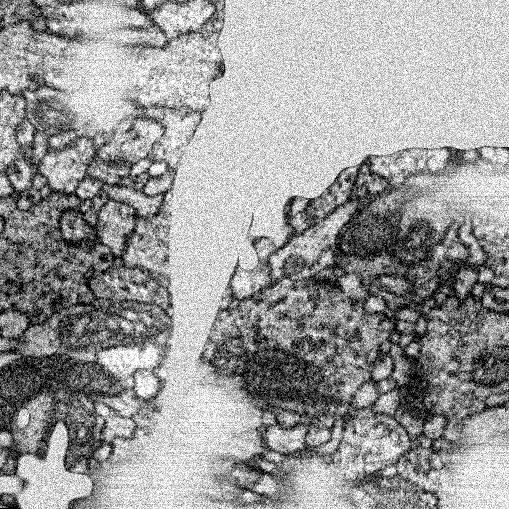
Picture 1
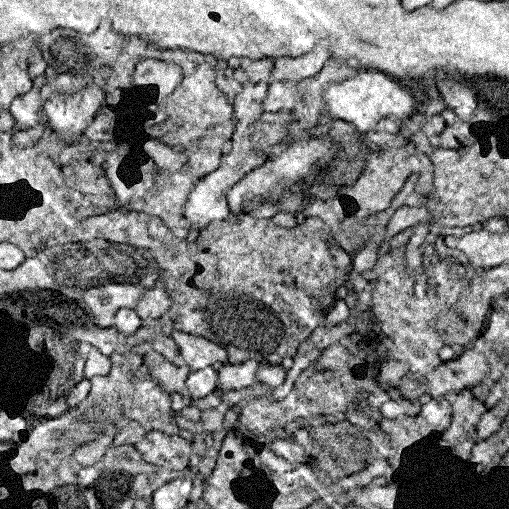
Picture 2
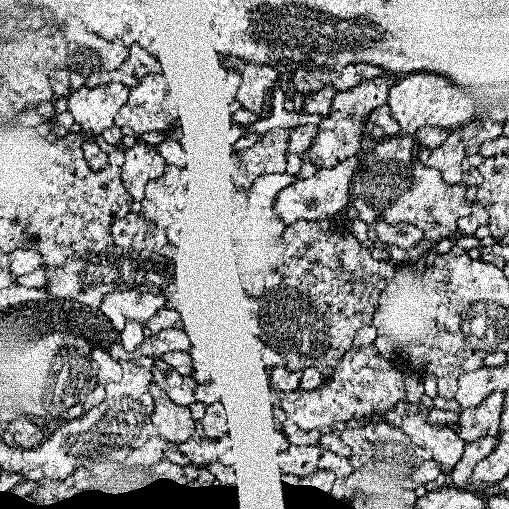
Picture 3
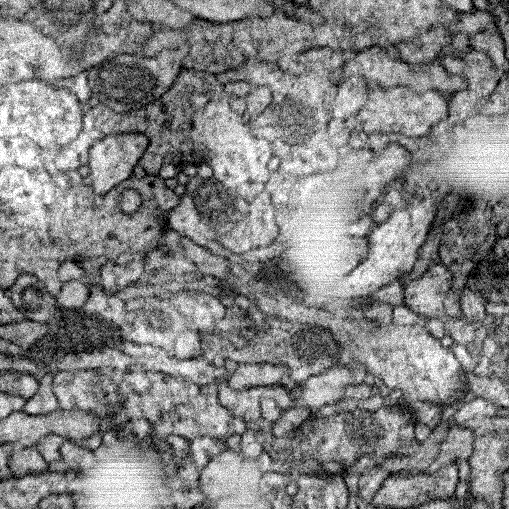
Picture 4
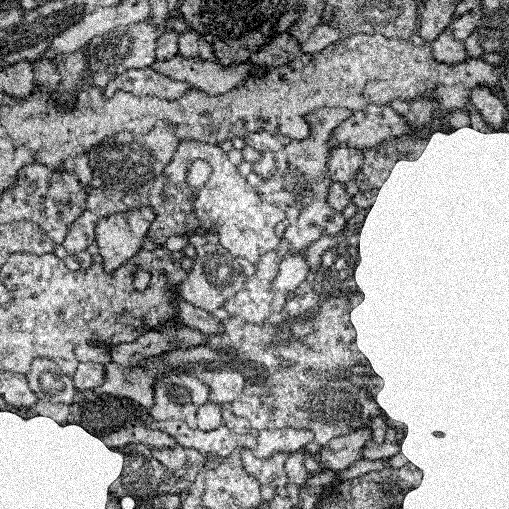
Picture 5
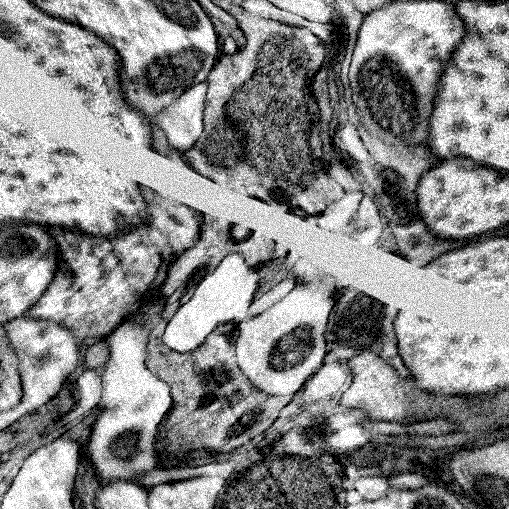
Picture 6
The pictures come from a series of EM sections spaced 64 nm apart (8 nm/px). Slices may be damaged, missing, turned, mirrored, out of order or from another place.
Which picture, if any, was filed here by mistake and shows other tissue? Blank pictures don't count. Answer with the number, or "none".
6

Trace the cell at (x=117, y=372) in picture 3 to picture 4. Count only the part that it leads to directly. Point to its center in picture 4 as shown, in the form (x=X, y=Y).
(x=140, y=380)

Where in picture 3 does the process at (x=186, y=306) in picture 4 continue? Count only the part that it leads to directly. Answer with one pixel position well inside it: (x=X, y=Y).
(x=165, y=319)

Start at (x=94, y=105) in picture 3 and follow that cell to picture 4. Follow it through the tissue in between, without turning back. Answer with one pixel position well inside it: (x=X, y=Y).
(x=112, y=160)

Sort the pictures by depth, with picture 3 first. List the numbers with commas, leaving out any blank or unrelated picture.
3, 1, 2, 5, 4

